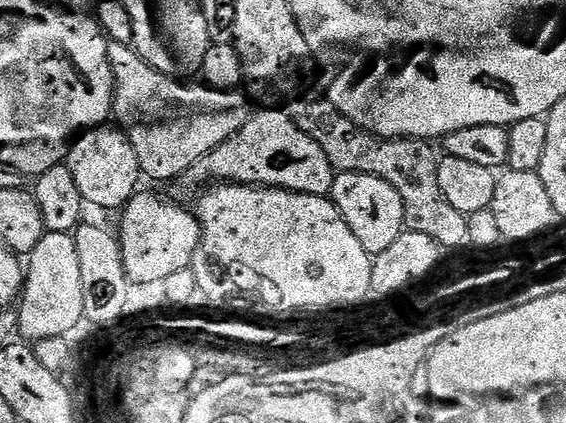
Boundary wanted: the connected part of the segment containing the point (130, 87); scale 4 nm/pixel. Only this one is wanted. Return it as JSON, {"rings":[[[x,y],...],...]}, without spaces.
{"rings":[[[110,41],[108,62],[114,71],[112,116],[117,127],[121,128],[132,142],[136,158],[142,167],[142,175],[147,181],[174,180],[177,176],[184,175],[189,168],[194,168],[197,164],[199,167],[208,154],[212,154],[221,144],[231,140],[250,121],[251,101],[241,91],[221,92],[206,87],[202,82],[183,82],[181,79],[160,74],[160,70],[148,66],[148,62],[144,62],[144,58],[140,58],[138,51],[131,45]]]}

